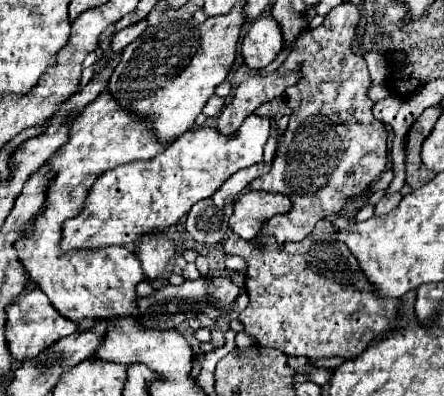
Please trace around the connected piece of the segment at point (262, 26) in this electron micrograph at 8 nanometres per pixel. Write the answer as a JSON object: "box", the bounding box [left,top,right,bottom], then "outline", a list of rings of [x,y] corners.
{"box":[241,16,283,70],"outline":[[[273,16],[257,18],[241,42],[241,54],[249,68],[263,70],[283,48],[283,32]]]}

